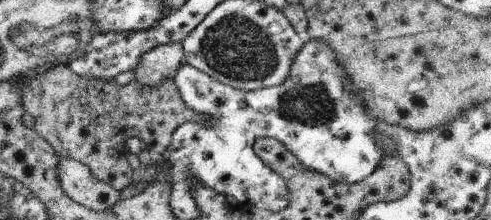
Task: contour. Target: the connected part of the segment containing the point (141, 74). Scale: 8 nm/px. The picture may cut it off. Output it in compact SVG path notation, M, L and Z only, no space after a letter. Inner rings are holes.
M180 42L163 44L142 54L138 65L132 69L134 81L142 88L156 88L164 79L172 79L176 69L183 60L183 50Z

